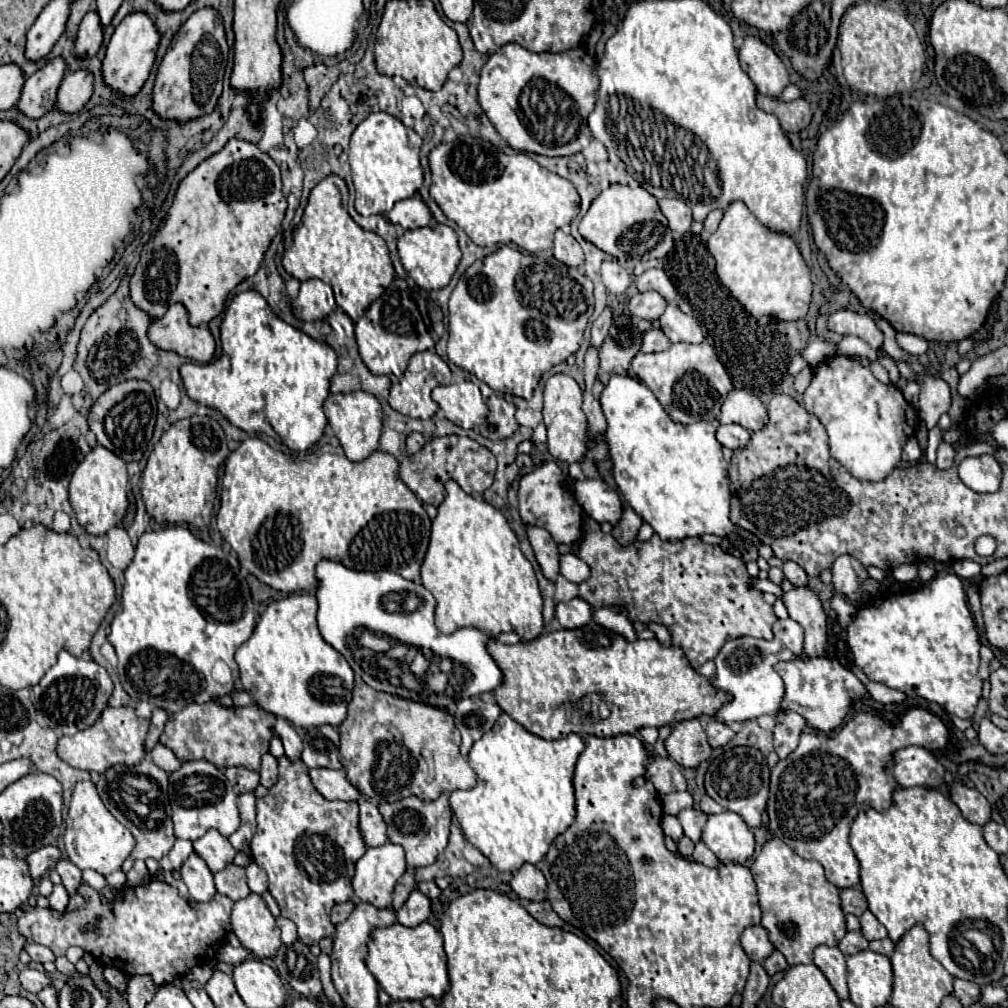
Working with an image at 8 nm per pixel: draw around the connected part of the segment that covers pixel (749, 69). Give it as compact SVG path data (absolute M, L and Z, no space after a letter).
M746 37L742 47L738 49L738 55L742 69L748 73L762 95L778 97L782 89L790 83L788 71L780 57L758 37Z

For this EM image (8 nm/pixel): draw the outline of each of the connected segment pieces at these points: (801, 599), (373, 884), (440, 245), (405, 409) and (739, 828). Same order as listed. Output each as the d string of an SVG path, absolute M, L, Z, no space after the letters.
M794 587L780 597L788 615L798 621L806 633L804 657L822 657L828 643L828 617L824 613L820 595L812 587Z
M386 843L382 847L370 847L356 863L356 875L352 879L358 901L372 903L382 909L392 903L392 891L396 881L406 871L406 857L402 847Z
M440 223L434 227L420 227L420 229L406 231L398 239L398 255L400 255L400 261L406 269L406 273L426 291L444 289L450 283L452 275L456 273L456 267L462 257L456 231L450 229L448 225L440 225Z
M422 351L422 353L416 353L410 363L408 363L408 369L404 371L404 375L398 379L398 383L390 389L390 397L388 397L388 403L394 411L406 415L406 417L414 417L414 419L430 419L438 405L430 399L430 391L436 387L436 385L450 385L452 383L452 373L450 373L450 367L434 353L434 351Z
M732 811L710 815L702 841L722 863L746 863L755 851L755 838L744 819Z

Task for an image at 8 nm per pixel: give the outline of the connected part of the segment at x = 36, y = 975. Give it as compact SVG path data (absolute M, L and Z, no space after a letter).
M26 967L26 969L20 971L20 983L22 983L22 987L24 987L26 991L38 993L38 991L44 989L46 985L50 985L50 977L46 977L44 973L40 973L40 971L36 971L36 969Z

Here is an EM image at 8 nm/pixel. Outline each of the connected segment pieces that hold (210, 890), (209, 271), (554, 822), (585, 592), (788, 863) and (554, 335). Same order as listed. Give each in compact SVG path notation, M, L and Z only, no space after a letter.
M190 853L188 859L182 863L180 877L186 883L186 887L190 891L190 897L194 901L204 903L216 893L212 871L206 867L204 859L198 853Z
M230 139L222 151L202 161L180 181L162 227L156 231L148 247L142 249L140 261L130 279L130 297L134 305L150 317L162 317L170 303L182 303L192 325L208 323L224 309L228 293L240 281L258 271L272 237L282 225L284 213L286 199L282 195L278 165L270 159L270 155L260 151L258 145L242 139Z
M502 713L494 727L474 743L470 751L470 767L478 773L478 783L468 791L452 791L450 807L466 835L466 839L478 847L498 871L516 871L524 863L538 863L544 859L550 843L564 833L574 821L574 787L572 775L578 755L584 751L580 735L570 733L564 739L546 741L528 733L510 715Z
M588 519L584 525L582 543L578 549L578 557L588 563L590 577L582 581L578 597L586 599L592 609L598 607L626 607L626 615L630 615L630 621L640 621L644 625L648 623L660 623L668 627L672 635L672 645L680 647L688 659L688 663L698 669L706 661L714 659L718 649L728 641L736 637L756 637L756 639L772 639L772 627L778 621L778 617L772 611L772 605L764 603L762 593L756 591L750 585L750 575L746 573L746 565L724 553L718 545L702 543L700 539L682 539L678 543L666 543L656 533L650 541L640 543L634 541L630 547L620 547L616 539L608 533L600 531L600 525L594 519Z
M772 837L764 843L760 855L750 865L750 871L758 887L762 927L770 933L770 941L786 957L790 967L812 963L812 951L818 945L838 945L846 933L838 897L840 889L826 881L818 861L798 857L786 843L782 843L782 839Z
M500 247L476 265L478 267L460 277L450 297L448 359L498 393L512 393L530 399L542 373L566 361L580 349L586 323L594 311L592 281L578 269L556 259L544 255L528 257L512 247Z

